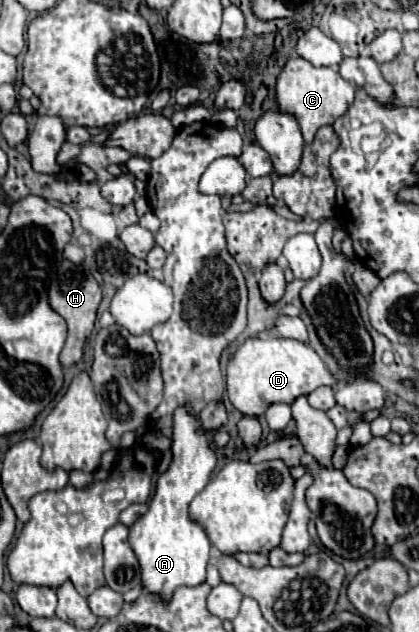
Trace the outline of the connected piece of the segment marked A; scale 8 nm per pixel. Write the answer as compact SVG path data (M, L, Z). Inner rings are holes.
M191 402L181 404L173 412L171 464L157 480L147 514L129 528L129 544L139 558L145 590L169 598L179 586L197 586L205 582L211 542L205 528L189 516L189 504L207 486L215 466L217 450L203 430L199 416L193 414Z

